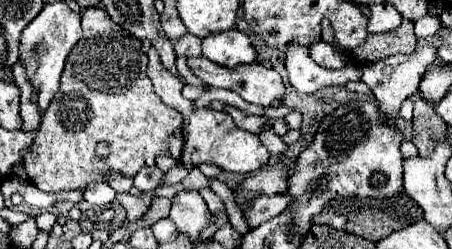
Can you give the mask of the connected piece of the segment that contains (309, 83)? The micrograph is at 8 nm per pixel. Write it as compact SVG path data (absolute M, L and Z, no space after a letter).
M289 44L285 46L283 56L289 82L301 94L315 94L325 86L344 86L349 81L361 80L363 76L363 70L354 65L335 70L321 68L309 56L309 46Z

